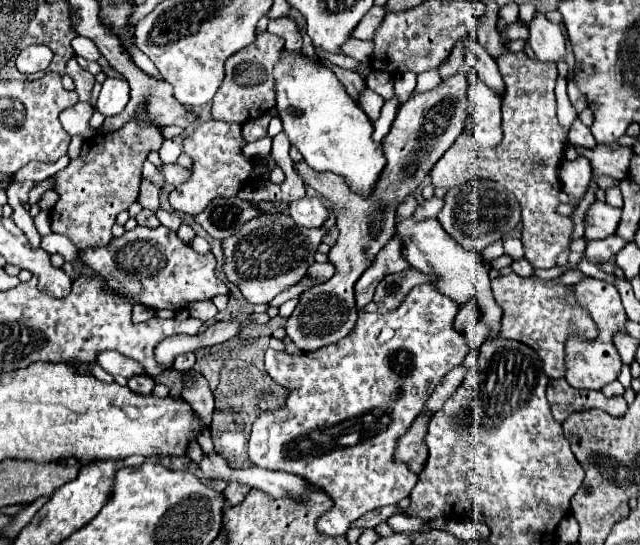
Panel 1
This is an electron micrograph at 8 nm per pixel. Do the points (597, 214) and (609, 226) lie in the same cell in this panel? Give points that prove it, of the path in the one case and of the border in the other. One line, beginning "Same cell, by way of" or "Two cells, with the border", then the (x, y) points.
Same cell, by way of (603, 225)

